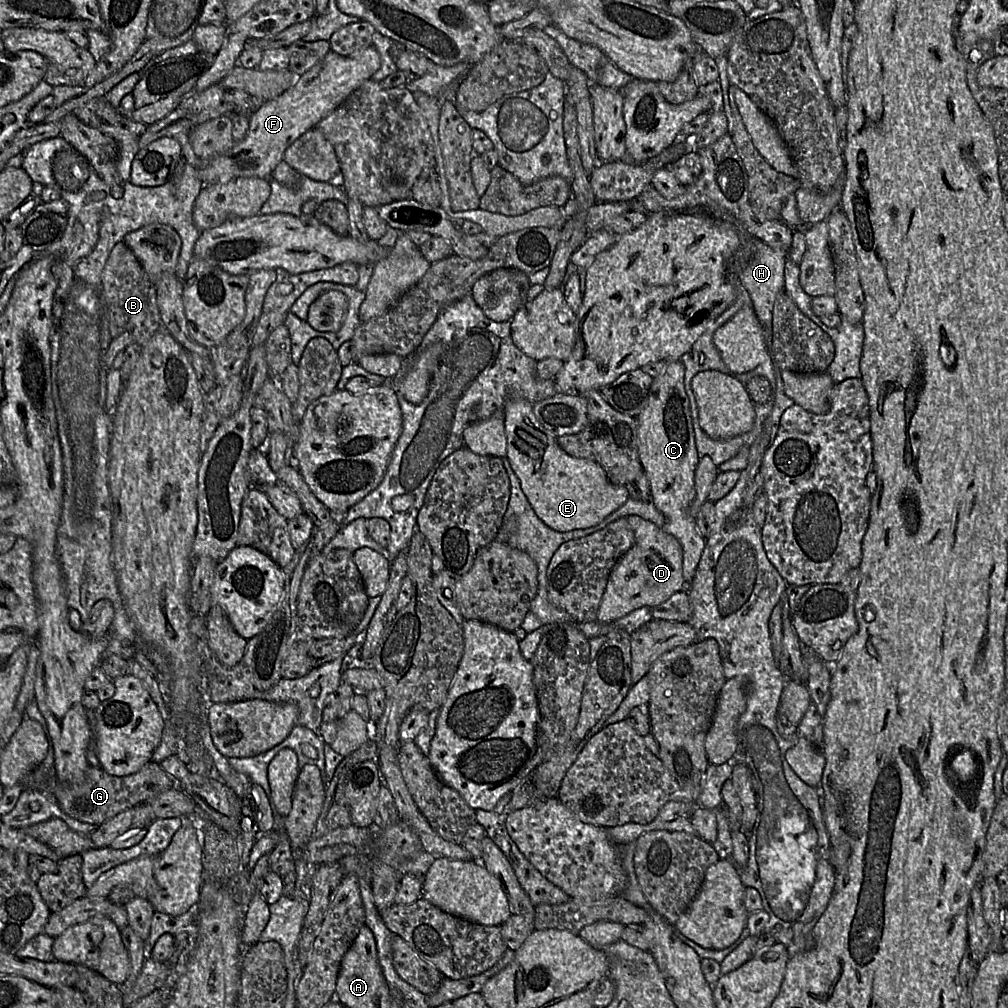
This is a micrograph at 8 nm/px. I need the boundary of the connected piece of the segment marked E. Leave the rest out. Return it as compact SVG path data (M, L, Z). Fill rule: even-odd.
M509 399L504 411L507 459L535 513L548 527L559 532L590 528L628 501L626 486L611 484L598 463L572 457L559 446L557 437L536 418L534 404Z

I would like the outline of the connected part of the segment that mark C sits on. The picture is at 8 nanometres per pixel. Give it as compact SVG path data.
M679 360L668 362L662 372L653 378L645 406L638 418L638 453L643 471L650 484L650 498L655 507L664 515L665 523L661 527L664 532L673 535L681 544L683 551L683 577L689 590L701 555L705 548L706 538L698 531L689 508L695 498L694 477L700 460L698 455L693 426L690 399L685 388L685 367Z

